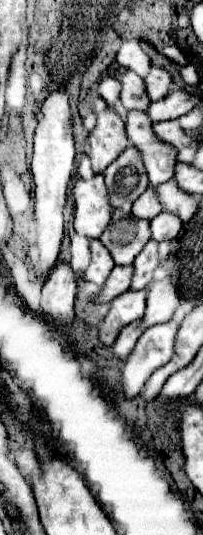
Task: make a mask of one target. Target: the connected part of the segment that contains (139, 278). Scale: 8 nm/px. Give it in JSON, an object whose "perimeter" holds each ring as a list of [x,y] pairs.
{"perimeter":[[[148,241],[146,247],[140,251],[140,255],[134,259],[134,275],[132,275],[132,281],[130,281],[130,291],[144,289],[150,283],[152,271],[158,267],[158,263],[160,263],[158,243]]]}

